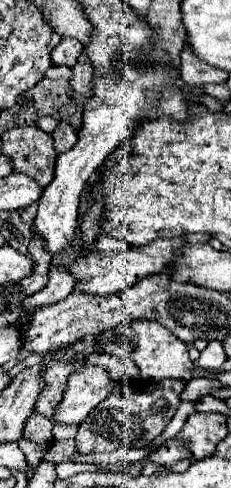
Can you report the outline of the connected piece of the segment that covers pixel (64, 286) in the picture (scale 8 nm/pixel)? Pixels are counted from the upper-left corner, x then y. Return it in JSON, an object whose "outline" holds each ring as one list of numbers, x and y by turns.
{"outline":[[65,266,51,268,51,272,49,272,49,284,43,290,27,296,27,300,23,302,25,318,29,318,35,308,57,304,65,296,69,296,71,292,73,292,73,276,69,276,69,270]]}

